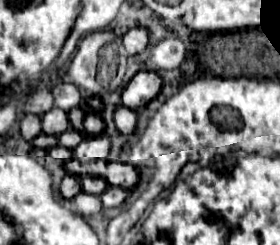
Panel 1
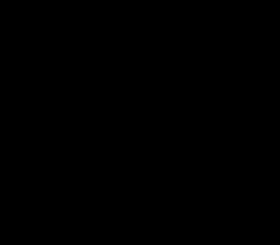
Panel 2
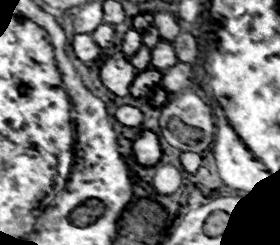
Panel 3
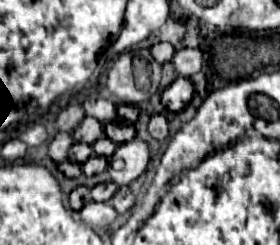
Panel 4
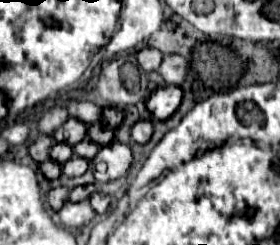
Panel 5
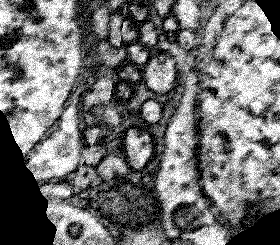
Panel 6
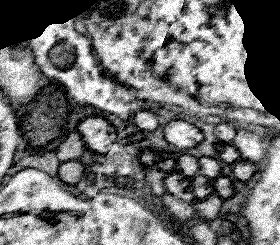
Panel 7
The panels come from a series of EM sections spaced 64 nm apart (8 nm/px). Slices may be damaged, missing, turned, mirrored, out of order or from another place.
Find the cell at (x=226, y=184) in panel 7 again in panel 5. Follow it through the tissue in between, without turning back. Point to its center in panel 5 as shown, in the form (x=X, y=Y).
(x=52, y=171)

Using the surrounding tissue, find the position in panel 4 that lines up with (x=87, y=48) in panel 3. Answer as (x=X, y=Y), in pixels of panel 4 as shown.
(x=126, y=197)

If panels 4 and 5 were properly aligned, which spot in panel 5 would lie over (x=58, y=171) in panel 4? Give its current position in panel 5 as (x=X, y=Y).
(x=43, y=168)

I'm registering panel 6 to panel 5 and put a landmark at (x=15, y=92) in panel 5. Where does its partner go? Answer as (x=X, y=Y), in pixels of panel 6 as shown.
(x=56, y=9)

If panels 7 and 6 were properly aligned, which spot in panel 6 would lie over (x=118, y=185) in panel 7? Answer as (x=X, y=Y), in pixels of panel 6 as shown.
(x=87, y=79)

